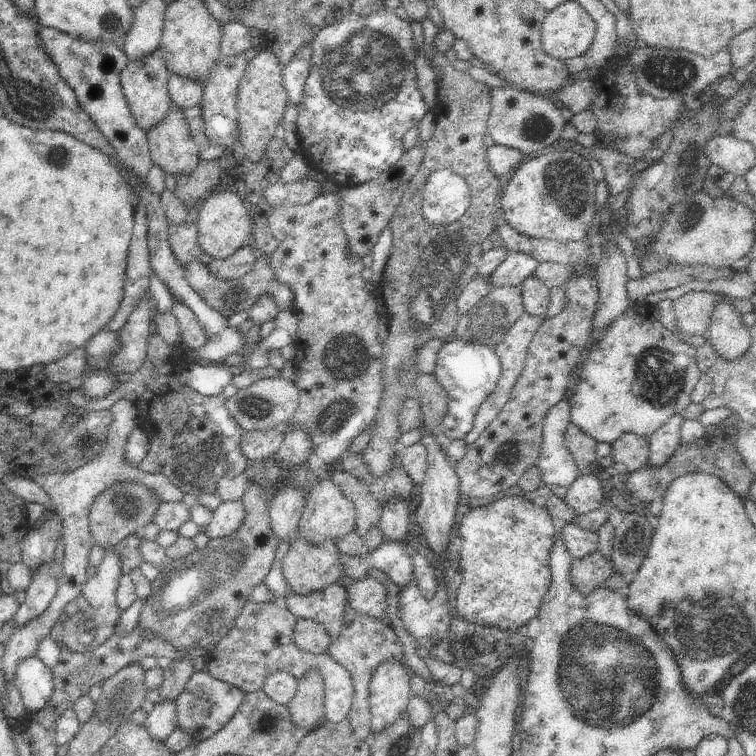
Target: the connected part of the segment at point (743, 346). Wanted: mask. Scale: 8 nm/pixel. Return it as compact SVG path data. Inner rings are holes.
M722 297L715 306L705 336L716 356L734 362L753 350L753 340L750 329L742 321L743 316L731 302L731 298Z

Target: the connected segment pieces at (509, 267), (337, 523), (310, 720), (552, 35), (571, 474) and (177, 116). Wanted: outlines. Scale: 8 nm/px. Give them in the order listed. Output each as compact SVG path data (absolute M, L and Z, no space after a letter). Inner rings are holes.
M512 253L489 276L492 289L504 285L520 286L521 282L538 268L539 260L524 253Z
M323 475L320 481L306 496L305 507L299 520L299 534L302 538L315 540L316 546L326 539L337 542L355 530L358 516L354 503L344 496L342 489L330 478Z
M312 669L298 681L294 696L285 705L296 726L314 729L324 714L325 680L318 669Z
M576 1L560 3L547 13L541 45L552 58L565 61L583 56L595 37L594 19Z
M566 400L555 404L543 420L542 442L535 465L541 472L541 484L567 488L580 476L572 453L564 444L567 426L571 423L571 404Z
M173 103L166 118L147 134L154 165L170 176L187 178L201 161L183 112Z

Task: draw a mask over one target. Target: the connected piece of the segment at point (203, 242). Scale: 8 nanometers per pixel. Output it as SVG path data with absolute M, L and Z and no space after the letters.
M220 188L210 194L193 217L197 223L200 248L210 259L227 259L244 245L252 243L255 218L247 208L242 195L234 191Z

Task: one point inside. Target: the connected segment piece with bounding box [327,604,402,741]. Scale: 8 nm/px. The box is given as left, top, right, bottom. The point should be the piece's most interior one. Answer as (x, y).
(364, 643)

